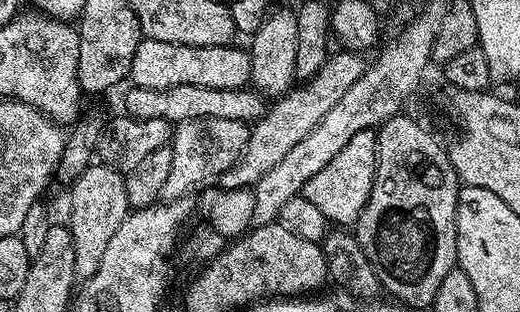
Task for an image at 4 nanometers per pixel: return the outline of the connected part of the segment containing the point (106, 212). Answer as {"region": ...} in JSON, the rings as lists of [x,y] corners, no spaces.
{"region":[[[91,165],[71,184],[69,195],[69,220],[67,226],[75,241],[75,269],[78,280],[84,281],[92,277],[95,269],[99,269],[99,261],[103,261],[103,253],[111,237],[119,230],[119,225],[130,213],[125,188],[125,175],[114,167]]]}

